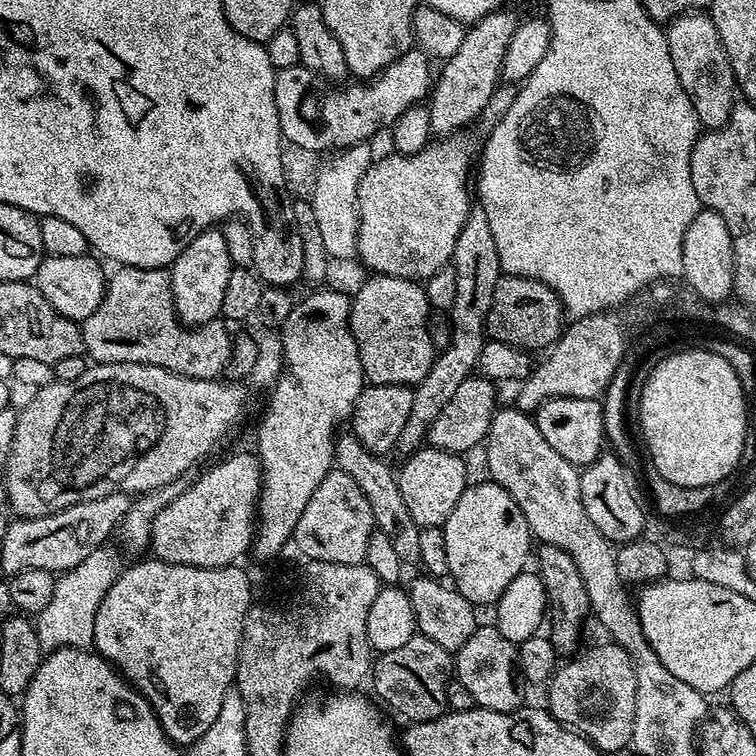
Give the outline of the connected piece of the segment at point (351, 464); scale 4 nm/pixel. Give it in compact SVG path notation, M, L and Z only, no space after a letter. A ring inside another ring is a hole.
M351 434L337 435L334 440L334 464L339 471L350 474L354 478L354 483L360 487L362 494L366 494L366 502L370 502L372 511L372 522L375 531L386 534L390 538L390 543L394 545L394 550L398 558L405 565L419 565L420 555L418 554L418 534L420 525L410 518L410 509L406 506L406 501L402 499L400 482L394 468L387 464L387 459L374 455L358 438Z

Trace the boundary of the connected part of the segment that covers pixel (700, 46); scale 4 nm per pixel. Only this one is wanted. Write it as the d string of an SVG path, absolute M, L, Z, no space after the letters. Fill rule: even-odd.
M711 15L677 16L667 25L666 35L674 70L678 70L678 82L682 82L686 94L692 100L701 125L708 130L721 128L732 113L734 103L732 92L734 96L738 85L730 66L730 58L722 46L722 38L718 38L718 30L714 26Z

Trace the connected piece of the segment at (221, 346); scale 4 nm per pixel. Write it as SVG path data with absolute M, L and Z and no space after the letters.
M120 266L115 269L117 272L107 277L106 287L104 290L104 297L98 306L98 310L94 310L94 314L90 314L90 318L82 321L82 331L84 334L84 352L89 361L98 364L153 364L154 366L162 366L171 372L177 372L183 376L190 378L198 378L199 380L214 380L221 375L228 364L228 358L232 353L232 346L234 343L233 337L228 337L228 332L225 321L217 318L209 322L209 324L201 324L199 326L189 326L176 318L176 311L174 310L174 298L172 297L172 277L163 268L130 268L127 266Z

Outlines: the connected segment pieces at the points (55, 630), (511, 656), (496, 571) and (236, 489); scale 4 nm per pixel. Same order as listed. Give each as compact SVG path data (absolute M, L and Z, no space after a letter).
M110 546L99 548L94 554L63 573L56 581L54 595L46 610L35 619L39 646L43 653L55 652L64 647L85 648L93 645L94 618L120 570L118 558Z
M480 626L474 634L470 634L459 652L455 653L455 679L460 680L466 690L470 690L470 698L475 707L489 708L495 712L514 712L523 705L520 703L524 700L525 685L516 661L516 649L517 645L502 638L502 634L494 626Z
M495 482L488 484L469 483L458 506L442 526L446 538L446 562L448 576L456 591L473 606L495 605L496 599L514 582L519 572L525 571L524 564L530 560L534 548L534 537L528 529L522 510L510 498L510 494Z
M248 452L228 456L221 464L206 469L157 514L150 545L151 551L156 551L155 559L182 566L226 568L250 552L260 499L260 462Z

